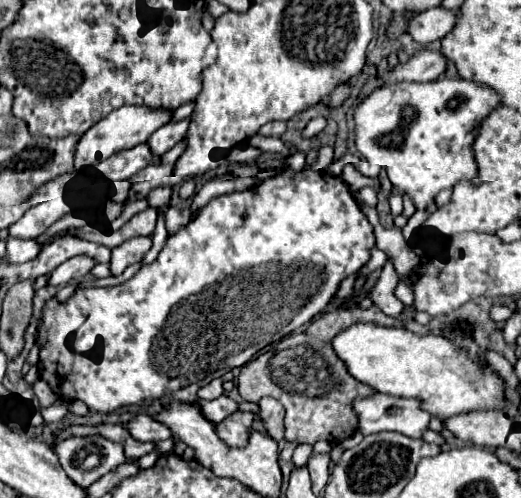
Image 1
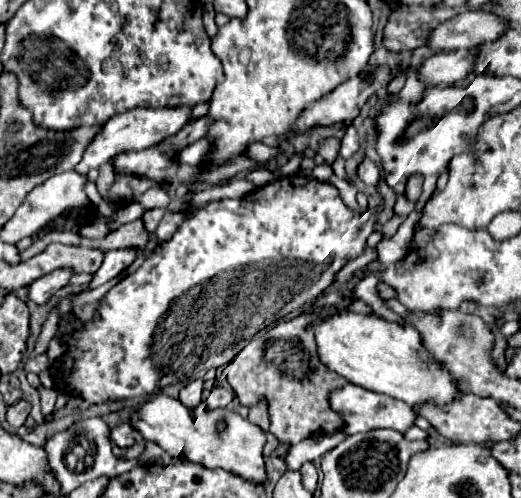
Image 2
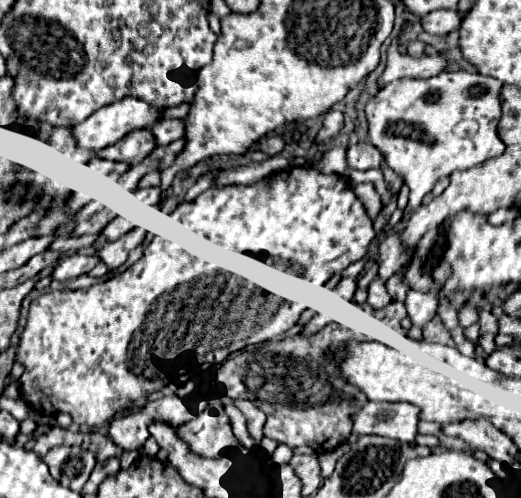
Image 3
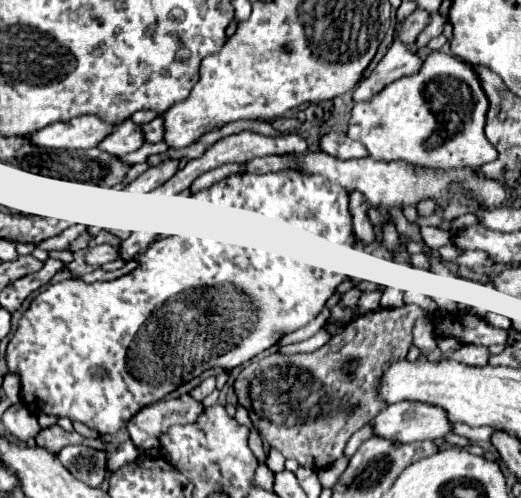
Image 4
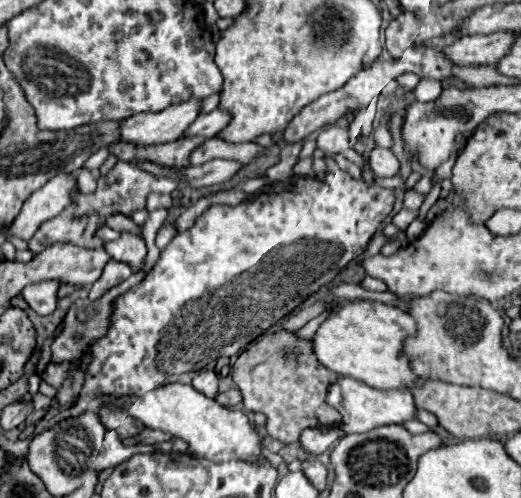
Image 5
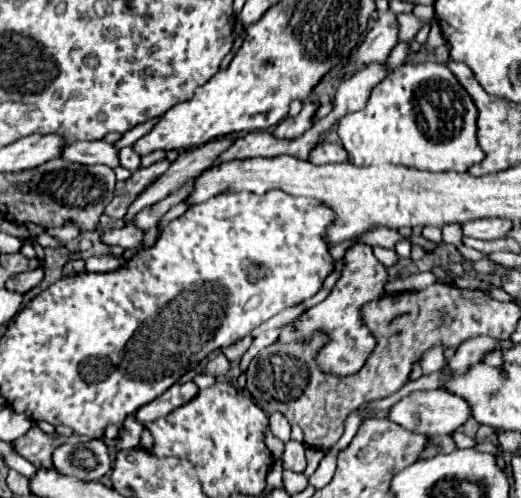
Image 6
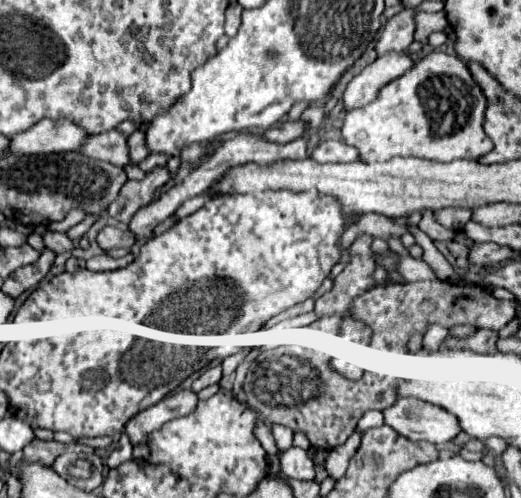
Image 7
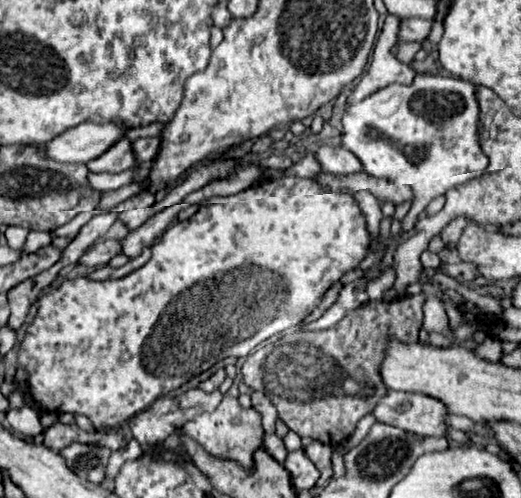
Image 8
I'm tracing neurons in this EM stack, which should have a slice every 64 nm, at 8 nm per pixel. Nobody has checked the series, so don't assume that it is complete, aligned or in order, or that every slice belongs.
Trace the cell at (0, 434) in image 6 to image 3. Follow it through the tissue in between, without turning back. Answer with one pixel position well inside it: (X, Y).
(7, 425)

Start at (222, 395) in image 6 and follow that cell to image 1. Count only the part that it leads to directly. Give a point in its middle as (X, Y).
(234, 431)

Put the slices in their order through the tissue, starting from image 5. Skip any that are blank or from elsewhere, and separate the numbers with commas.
5, 2, 1, 3, 8, 4, 7, 6

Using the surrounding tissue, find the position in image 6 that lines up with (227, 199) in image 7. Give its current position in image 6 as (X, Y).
(225, 197)

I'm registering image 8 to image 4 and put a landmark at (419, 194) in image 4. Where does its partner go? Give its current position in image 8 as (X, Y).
(424, 202)

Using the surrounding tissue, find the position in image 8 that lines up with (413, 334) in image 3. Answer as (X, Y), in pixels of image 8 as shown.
(426, 334)

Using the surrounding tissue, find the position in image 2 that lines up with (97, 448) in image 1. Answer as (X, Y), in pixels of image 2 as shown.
(87, 449)

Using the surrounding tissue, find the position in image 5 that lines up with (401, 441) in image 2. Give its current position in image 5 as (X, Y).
(410, 434)

